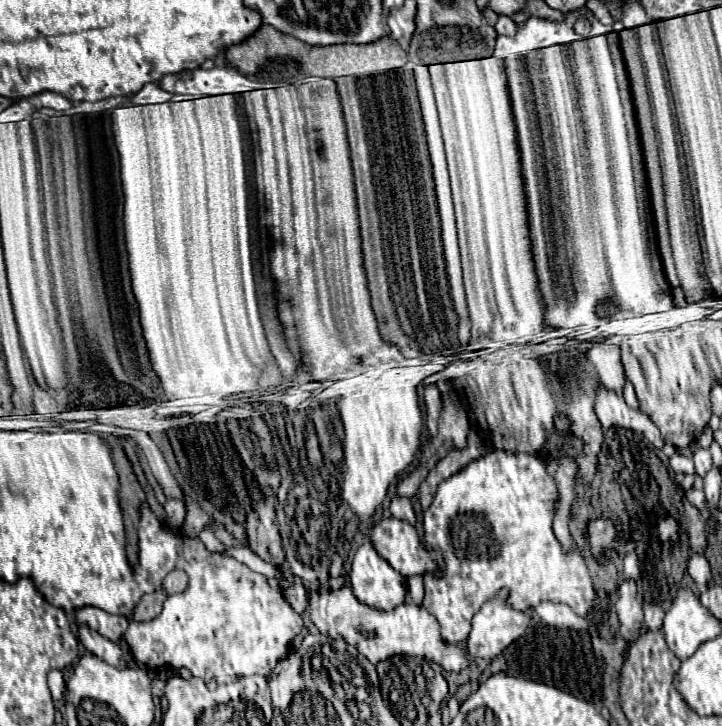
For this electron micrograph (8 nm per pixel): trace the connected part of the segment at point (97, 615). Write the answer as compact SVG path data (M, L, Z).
M92 606L80 608L80 610L76 610L76 620L82 624L88 624L92 630L96 630L98 634L102 634L104 638L108 638L112 642L118 642L124 634L122 618L108 614L100 608L92 608Z

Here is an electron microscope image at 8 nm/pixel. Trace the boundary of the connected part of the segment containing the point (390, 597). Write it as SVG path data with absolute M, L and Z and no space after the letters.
M370 540L356 550L348 576L354 596L372 608L392 610L406 598L404 576L374 550Z

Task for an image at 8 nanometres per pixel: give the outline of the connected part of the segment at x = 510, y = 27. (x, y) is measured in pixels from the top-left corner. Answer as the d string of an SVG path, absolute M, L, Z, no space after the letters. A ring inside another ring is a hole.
M500 16L496 22L496 32L502 36L514 36L516 34L516 24L508 16Z

